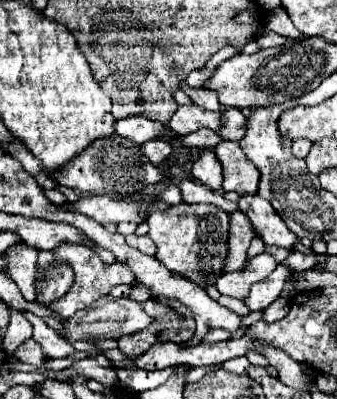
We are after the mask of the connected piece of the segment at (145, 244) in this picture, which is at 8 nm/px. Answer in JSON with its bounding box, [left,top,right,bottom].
[125,234,157,256]

